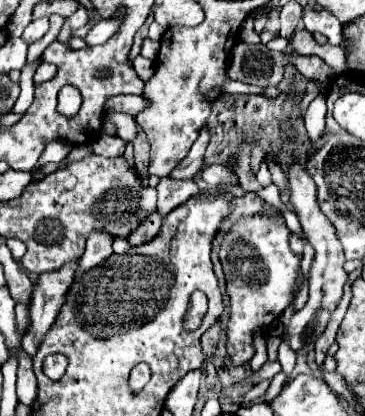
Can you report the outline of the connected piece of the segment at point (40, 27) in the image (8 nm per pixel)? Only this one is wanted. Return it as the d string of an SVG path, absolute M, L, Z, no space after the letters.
M48 18L32 20L32 22L30 22L30 24L24 28L22 40L24 40L26 44L32 44L32 42L36 42L38 38L42 38L46 32L48 32Z

